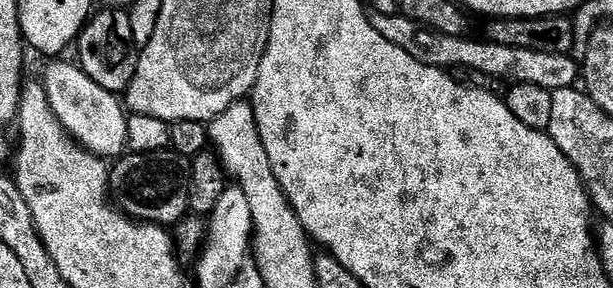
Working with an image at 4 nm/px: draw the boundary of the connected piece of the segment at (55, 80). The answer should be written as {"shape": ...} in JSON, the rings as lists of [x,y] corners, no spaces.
{"shape":[[[57,59],[43,76],[46,95],[55,115],[63,128],[78,145],[104,159],[117,159],[126,152],[128,146],[128,121],[126,110],[118,94],[109,93],[95,79],[81,70],[80,64]]]}

